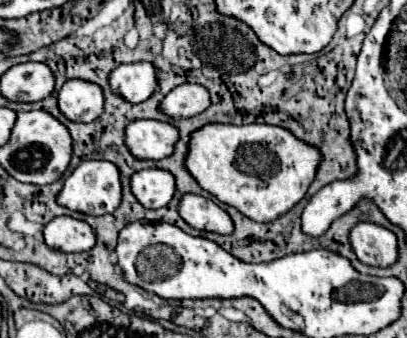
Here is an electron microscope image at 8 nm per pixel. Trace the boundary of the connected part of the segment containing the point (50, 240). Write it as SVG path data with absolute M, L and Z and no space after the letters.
M71 216L53 218L43 228L43 234L45 234L47 246L63 252L85 252L85 250L91 250L97 242L95 230L87 222Z

